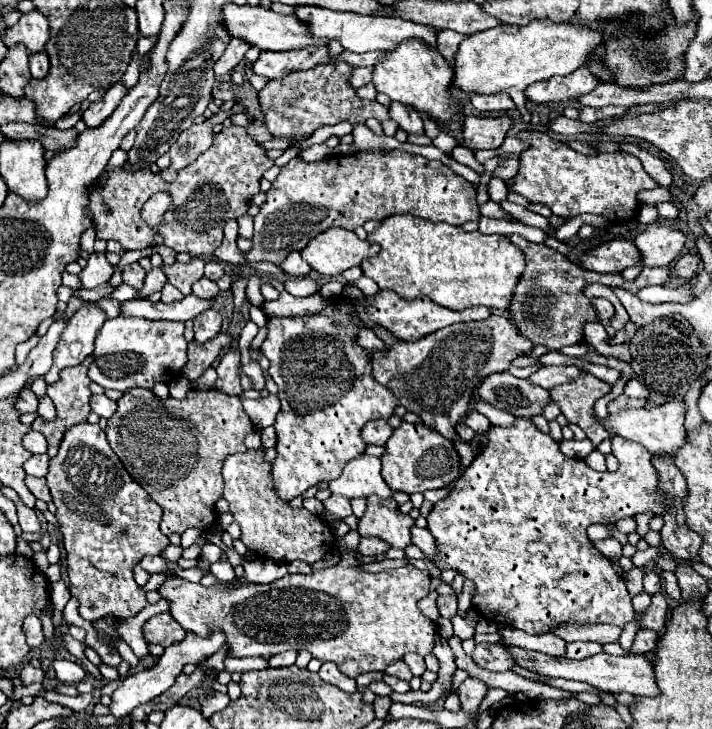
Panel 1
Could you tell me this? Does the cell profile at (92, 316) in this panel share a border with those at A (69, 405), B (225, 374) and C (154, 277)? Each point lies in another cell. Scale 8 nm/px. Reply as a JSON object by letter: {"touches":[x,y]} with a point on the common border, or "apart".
{"A":{"touches":[68,367]},"B":"apart","C":"apart"}

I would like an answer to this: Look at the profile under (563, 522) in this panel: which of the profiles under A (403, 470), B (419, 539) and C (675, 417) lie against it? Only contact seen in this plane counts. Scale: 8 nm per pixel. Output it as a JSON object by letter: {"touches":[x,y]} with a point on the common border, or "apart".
{"A":{"touches":[457,478]},"B":{"touches":[434,542]},"C":{"touches":[636,442]}}

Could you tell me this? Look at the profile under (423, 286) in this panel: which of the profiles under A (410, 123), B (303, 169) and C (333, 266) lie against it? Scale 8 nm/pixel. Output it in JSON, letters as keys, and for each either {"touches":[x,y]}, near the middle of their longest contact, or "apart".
{"A":"apart","B":{"touches":[420,217]},"C":{"touches":[372,255]}}

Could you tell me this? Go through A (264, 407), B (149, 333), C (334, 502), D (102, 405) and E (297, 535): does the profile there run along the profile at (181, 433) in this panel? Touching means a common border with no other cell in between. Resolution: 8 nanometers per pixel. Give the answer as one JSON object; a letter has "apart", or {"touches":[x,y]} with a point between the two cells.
{"A":{"touches":[247,414]},"B":{"touches":[137,386]},"C":"apart","D":{"touches":[114,411]},"E":{"touches":[222,467]}}

